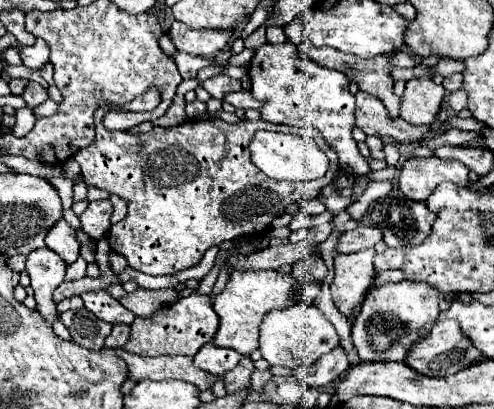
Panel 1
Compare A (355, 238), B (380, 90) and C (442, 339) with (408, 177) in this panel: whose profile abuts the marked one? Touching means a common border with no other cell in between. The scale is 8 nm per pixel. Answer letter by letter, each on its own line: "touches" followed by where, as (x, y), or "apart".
A: apart
B: apart
C: apart

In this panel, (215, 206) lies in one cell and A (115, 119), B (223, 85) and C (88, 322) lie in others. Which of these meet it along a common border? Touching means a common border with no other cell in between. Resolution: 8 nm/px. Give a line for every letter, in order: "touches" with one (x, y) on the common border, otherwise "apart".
A: touches (108, 128)
B: apart
C: apart

